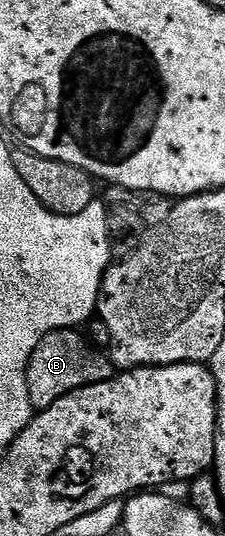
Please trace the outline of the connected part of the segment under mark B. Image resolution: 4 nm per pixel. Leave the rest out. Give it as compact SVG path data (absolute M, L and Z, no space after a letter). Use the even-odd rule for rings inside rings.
M75 329L54 331L46 335L33 349L33 357L27 366L27 384L29 401L36 412L49 409L53 401L65 397L82 387L104 383L117 374L117 368L111 362L110 354L100 349L86 334Z

